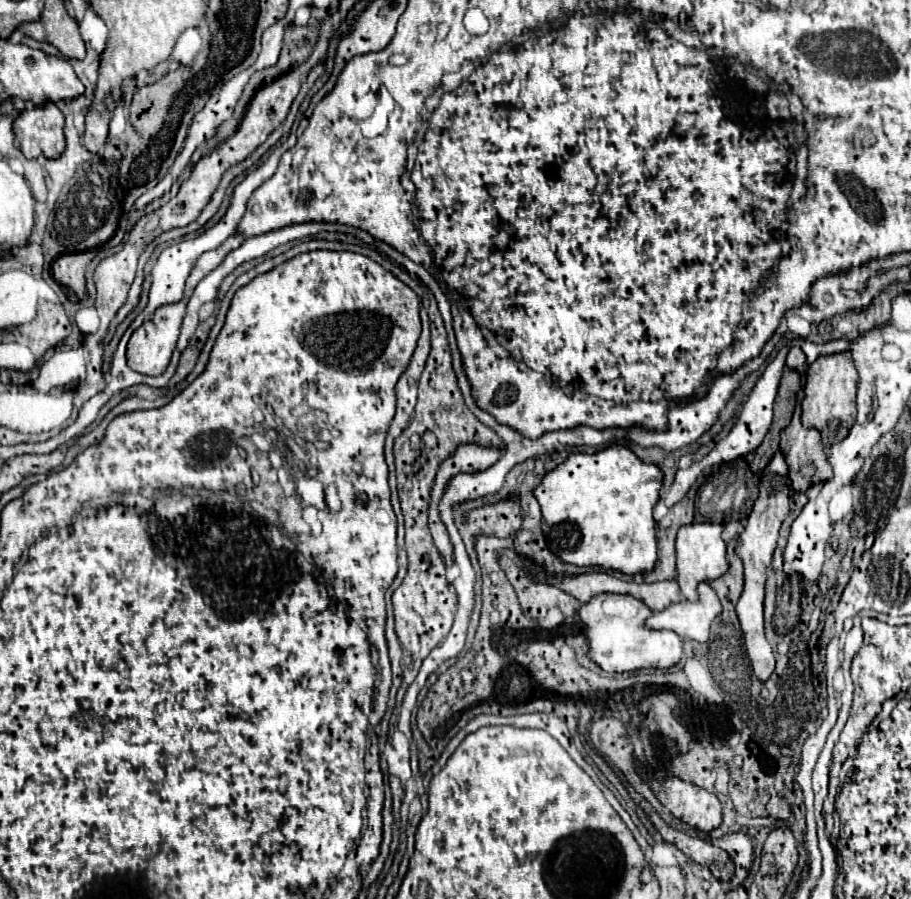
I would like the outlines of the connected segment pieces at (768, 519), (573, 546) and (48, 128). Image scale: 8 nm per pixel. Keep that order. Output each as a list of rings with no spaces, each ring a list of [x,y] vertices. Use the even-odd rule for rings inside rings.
[[[776,452],[770,464],[766,466],[760,480],[760,496],[754,502],[752,514],[748,516],[748,524],[738,538],[736,554],[744,562],[744,592],[736,604],[736,614],[740,620],[740,628],[744,632],[746,650],[752,662],[752,668],[760,680],[768,680],[774,672],[774,654],[770,644],[764,638],[764,584],[766,584],[766,568],[772,562],[772,552],[776,548],[778,530],[784,518],[788,516],[788,496],[790,496],[790,480],[788,480],[788,464],[782,452]]]
[[[610,446],[596,454],[570,454],[562,464],[544,476],[534,496],[542,508],[542,532],[548,548],[566,564],[600,566],[622,574],[638,574],[654,568],[658,558],[656,522],[652,508],[658,502],[662,488],[662,470],[654,464],[644,464],[626,446]]]
[[[52,102],[28,108],[14,120],[14,134],[26,158],[62,156],[66,148],[62,128],[64,114]]]

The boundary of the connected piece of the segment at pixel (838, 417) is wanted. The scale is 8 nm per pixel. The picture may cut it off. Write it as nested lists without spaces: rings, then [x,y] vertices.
[[[850,352],[824,356],[824,358],[818,358],[814,364],[810,364],[808,374],[806,374],[806,386],[804,386],[806,398],[802,400],[802,424],[804,424],[804,428],[816,428],[822,434],[824,444],[842,442],[848,436],[848,432],[856,420],[856,388],[858,388],[858,372],[856,372],[854,360],[850,358]]]

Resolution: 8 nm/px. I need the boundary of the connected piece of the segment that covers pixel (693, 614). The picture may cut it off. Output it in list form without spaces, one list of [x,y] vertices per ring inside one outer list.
[[[702,582],[698,586],[698,602],[678,602],[666,610],[656,612],[646,620],[648,628],[672,630],[682,638],[692,638],[698,642],[708,642],[710,624],[722,612],[722,604],[710,584]]]

